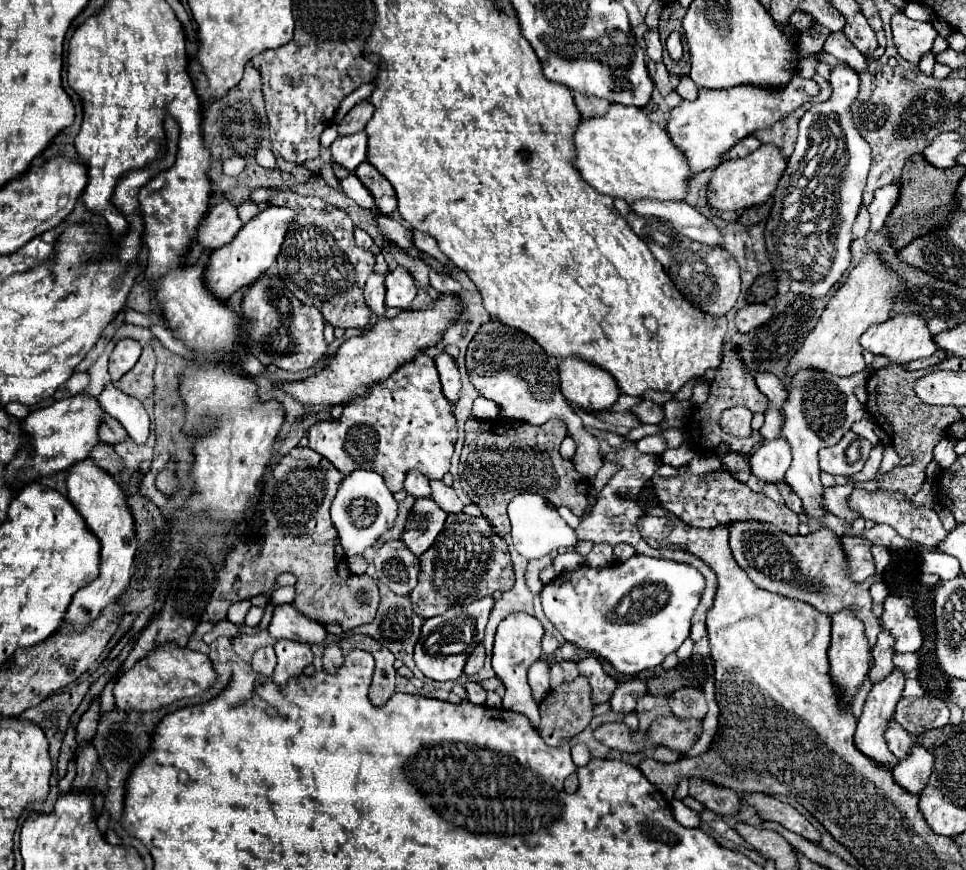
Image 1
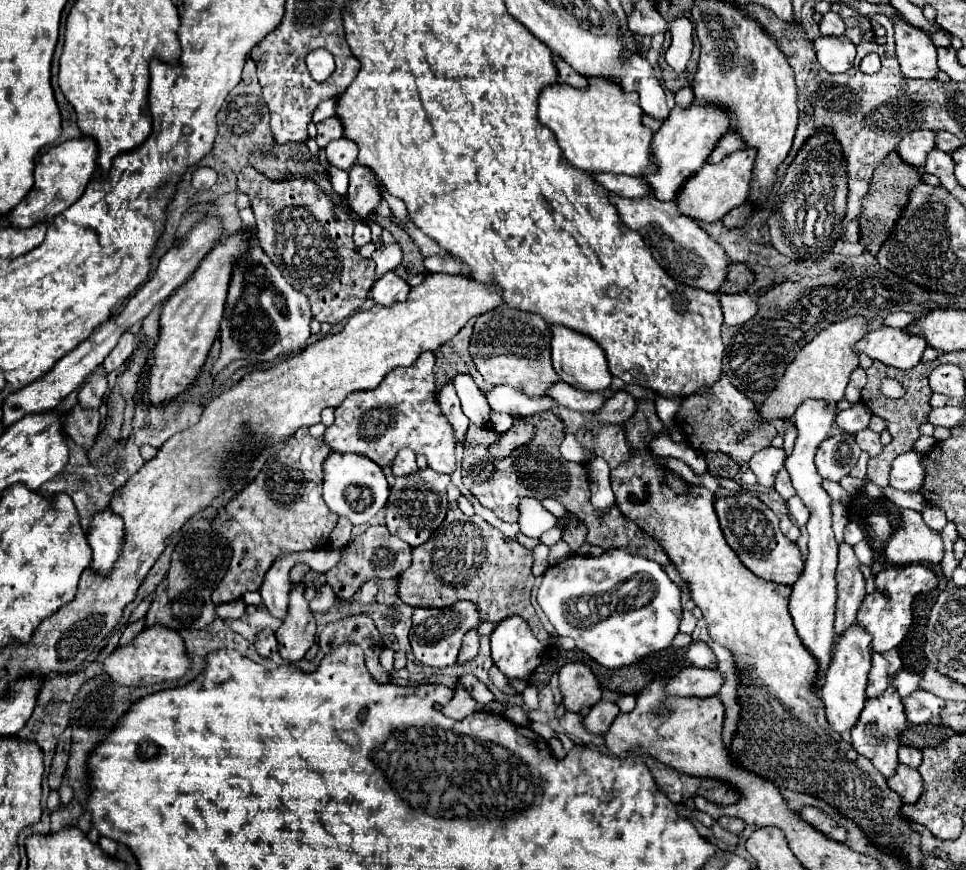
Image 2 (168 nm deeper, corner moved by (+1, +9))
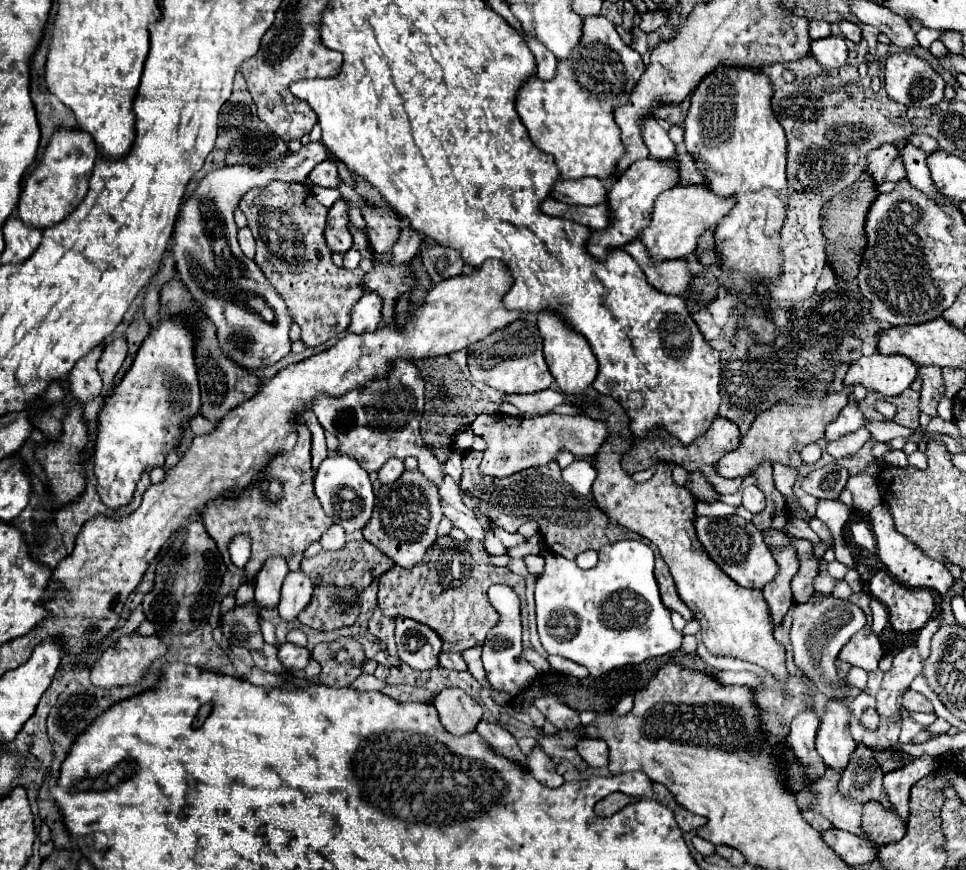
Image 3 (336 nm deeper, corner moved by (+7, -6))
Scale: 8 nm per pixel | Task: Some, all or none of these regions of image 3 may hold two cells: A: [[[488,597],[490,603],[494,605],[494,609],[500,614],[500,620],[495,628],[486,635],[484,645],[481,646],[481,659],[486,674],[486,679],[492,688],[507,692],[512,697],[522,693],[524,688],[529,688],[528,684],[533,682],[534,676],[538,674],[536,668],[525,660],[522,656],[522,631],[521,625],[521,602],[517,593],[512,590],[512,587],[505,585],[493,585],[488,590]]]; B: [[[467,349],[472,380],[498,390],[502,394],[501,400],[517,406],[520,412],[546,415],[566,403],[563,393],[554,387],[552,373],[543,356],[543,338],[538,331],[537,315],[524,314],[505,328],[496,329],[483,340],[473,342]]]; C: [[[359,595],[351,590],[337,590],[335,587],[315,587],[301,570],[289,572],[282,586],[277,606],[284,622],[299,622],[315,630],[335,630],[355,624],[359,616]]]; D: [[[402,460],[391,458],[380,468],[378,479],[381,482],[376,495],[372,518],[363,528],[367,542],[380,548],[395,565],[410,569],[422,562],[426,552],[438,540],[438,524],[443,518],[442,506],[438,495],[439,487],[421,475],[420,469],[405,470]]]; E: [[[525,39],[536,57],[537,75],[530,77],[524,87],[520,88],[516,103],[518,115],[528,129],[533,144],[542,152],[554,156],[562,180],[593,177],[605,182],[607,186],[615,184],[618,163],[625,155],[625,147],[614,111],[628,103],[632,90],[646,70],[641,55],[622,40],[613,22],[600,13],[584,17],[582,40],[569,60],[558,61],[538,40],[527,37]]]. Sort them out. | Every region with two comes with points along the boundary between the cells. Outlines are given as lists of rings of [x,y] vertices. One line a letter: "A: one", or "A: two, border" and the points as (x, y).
A: one
B: two, border (554, 387), (540, 389), (532, 393), (515, 392), (502, 395)
C: two, border (315, 587), (312, 590), (310, 600), (297, 615), (297, 620)
D: two, border (405, 471), (394, 482), (381, 485)
E: two, border (558, 61), (553, 78), (545, 80), (536, 75)

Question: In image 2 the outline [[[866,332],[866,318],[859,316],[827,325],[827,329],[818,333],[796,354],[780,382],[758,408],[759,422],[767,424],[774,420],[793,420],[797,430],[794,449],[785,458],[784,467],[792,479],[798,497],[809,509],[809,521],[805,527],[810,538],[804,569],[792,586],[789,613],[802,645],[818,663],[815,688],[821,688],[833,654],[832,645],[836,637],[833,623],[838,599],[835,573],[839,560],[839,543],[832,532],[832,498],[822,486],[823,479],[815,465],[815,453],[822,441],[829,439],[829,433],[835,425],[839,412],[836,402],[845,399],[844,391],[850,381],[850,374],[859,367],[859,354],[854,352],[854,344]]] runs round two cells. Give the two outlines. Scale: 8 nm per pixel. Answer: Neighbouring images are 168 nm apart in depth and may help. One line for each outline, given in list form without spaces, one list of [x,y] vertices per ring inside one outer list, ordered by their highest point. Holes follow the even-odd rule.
[[[859,316],[827,325],[827,329],[818,333],[796,354],[780,382],[766,396],[766,400],[758,408],[759,422],[767,424],[774,420],[789,421],[799,405],[809,400],[836,403],[845,399],[844,391],[850,381],[850,374],[859,367],[859,354],[854,352],[854,344],[866,332],[866,318]]]
[[[809,400],[799,405],[798,410],[791,417],[797,430],[797,438],[792,453],[785,458],[784,466],[792,479],[792,485],[798,497],[802,499],[810,512],[809,521],[805,525],[808,529],[808,537],[810,537],[808,539],[809,553],[800,577],[792,586],[789,613],[792,616],[796,633],[802,640],[802,645],[818,663],[815,688],[821,688],[833,654],[832,645],[836,637],[833,623],[838,599],[835,573],[839,560],[839,543],[836,542],[832,532],[832,511],[830,509],[832,498],[822,486],[823,479],[815,465],[815,453],[822,441],[829,439],[829,433],[835,425],[838,412],[836,403],[826,403],[820,400]]]

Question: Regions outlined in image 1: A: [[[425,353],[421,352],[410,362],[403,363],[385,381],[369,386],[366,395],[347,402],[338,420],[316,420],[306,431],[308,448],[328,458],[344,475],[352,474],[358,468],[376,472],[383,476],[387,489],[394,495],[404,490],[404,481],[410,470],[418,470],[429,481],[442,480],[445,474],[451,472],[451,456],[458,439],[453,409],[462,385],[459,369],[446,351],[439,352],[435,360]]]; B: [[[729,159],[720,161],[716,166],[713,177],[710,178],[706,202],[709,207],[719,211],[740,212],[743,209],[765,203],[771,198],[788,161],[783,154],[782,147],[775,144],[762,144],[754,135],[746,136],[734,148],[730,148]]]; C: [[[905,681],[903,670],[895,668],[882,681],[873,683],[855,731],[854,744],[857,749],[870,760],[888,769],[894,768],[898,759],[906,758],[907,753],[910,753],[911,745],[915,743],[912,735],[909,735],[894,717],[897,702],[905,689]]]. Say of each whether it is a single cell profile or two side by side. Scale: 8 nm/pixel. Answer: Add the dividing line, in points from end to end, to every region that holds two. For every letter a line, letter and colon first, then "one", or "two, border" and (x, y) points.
A: two, border (434, 360), (442, 393), (453, 405)
B: two, border (762, 145), (742, 157), (729, 159)
C: two, border (893, 716), (886, 725), (883, 736), (888, 749), (897, 759)

